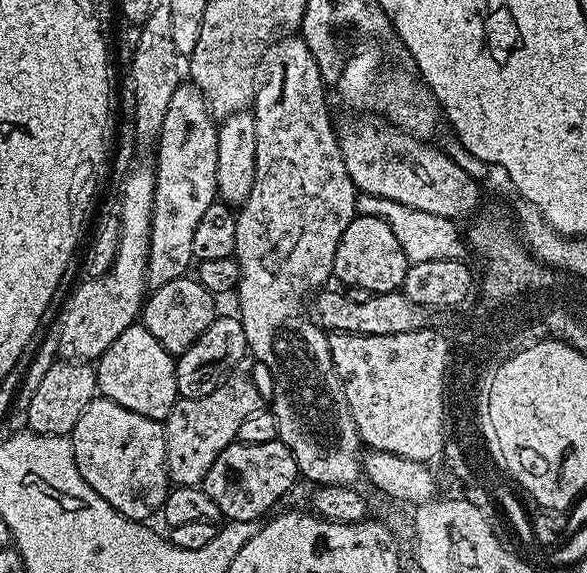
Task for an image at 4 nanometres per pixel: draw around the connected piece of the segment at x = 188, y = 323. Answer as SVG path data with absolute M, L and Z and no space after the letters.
M169 276L147 294L142 308L142 324L173 355L181 355L195 343L218 316L217 298L195 276Z

